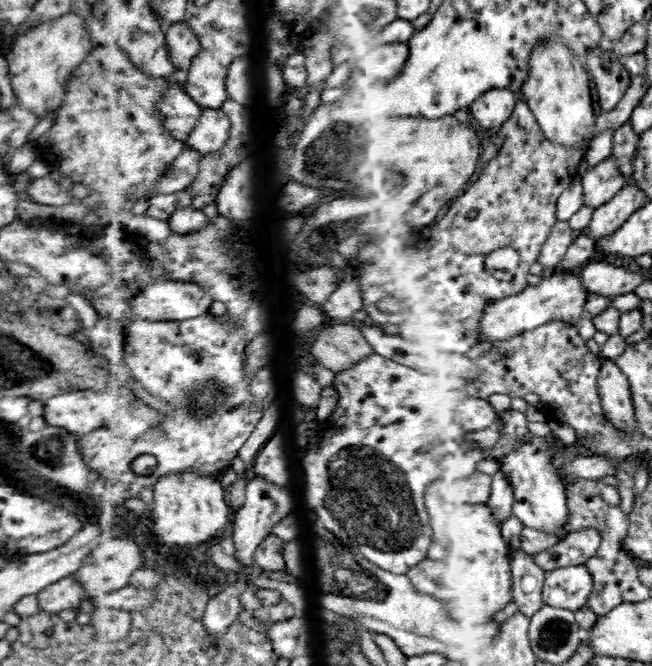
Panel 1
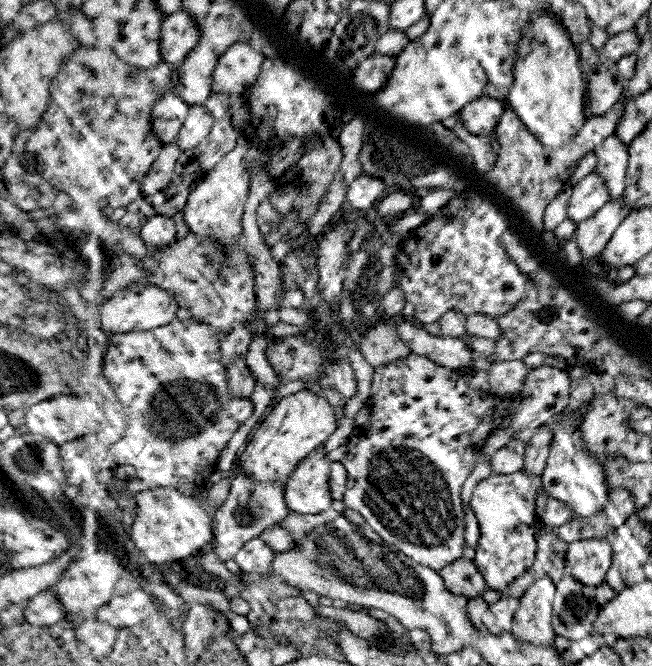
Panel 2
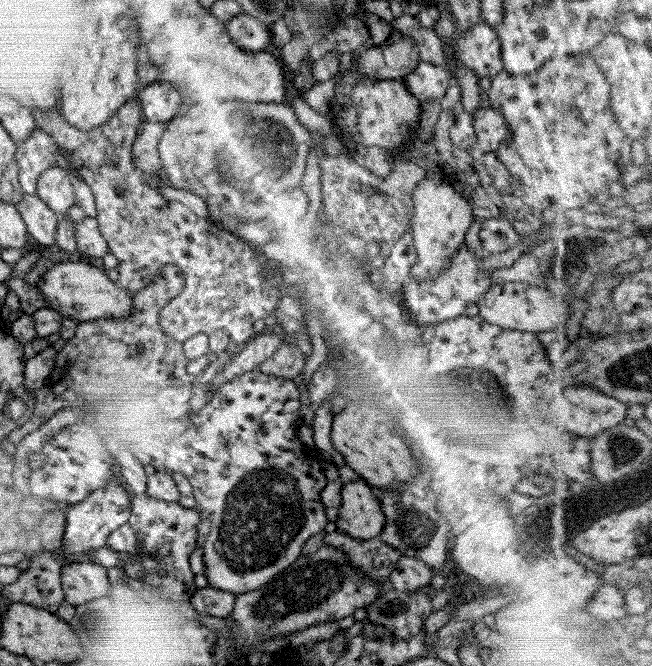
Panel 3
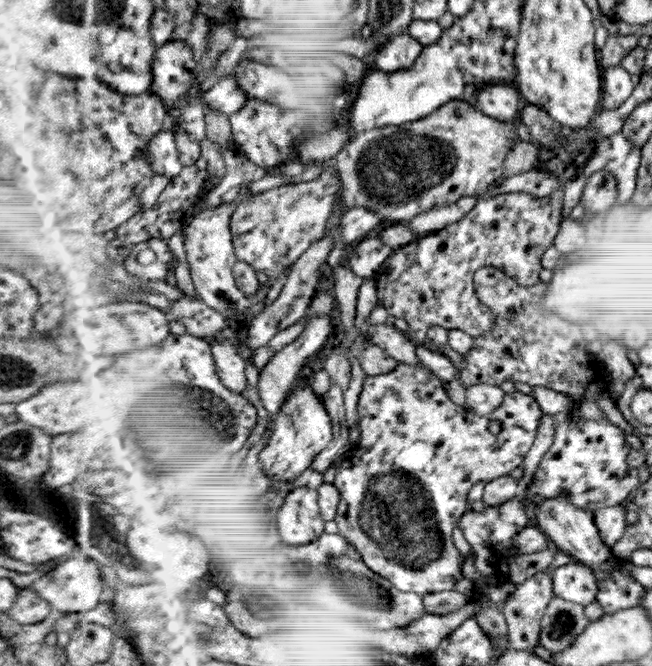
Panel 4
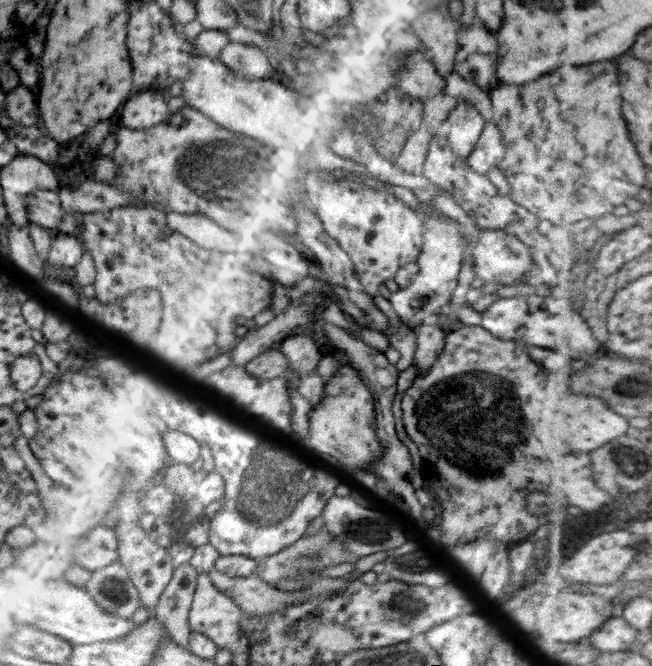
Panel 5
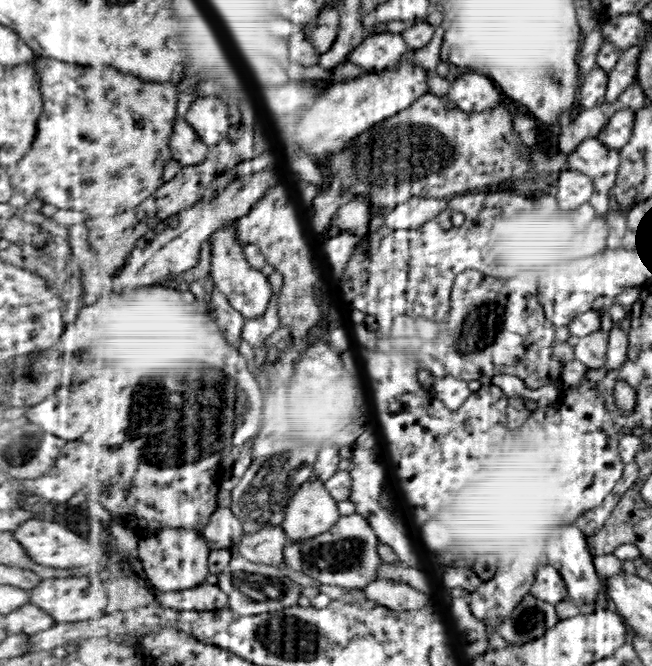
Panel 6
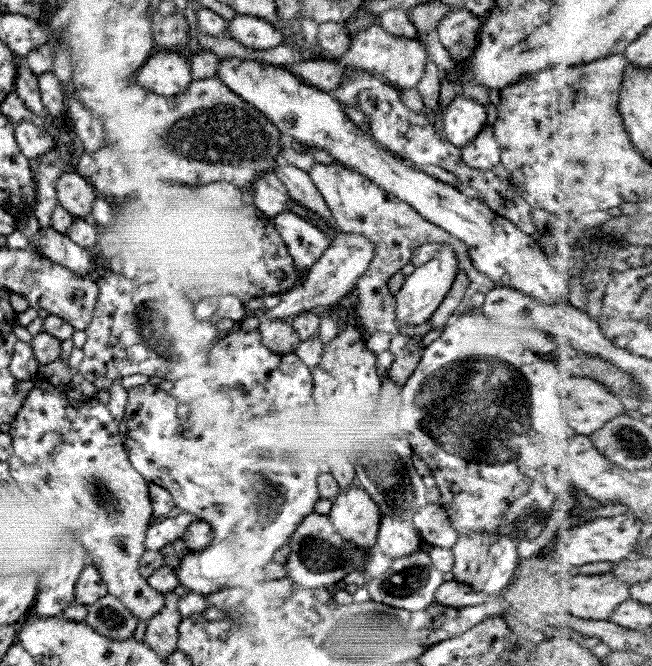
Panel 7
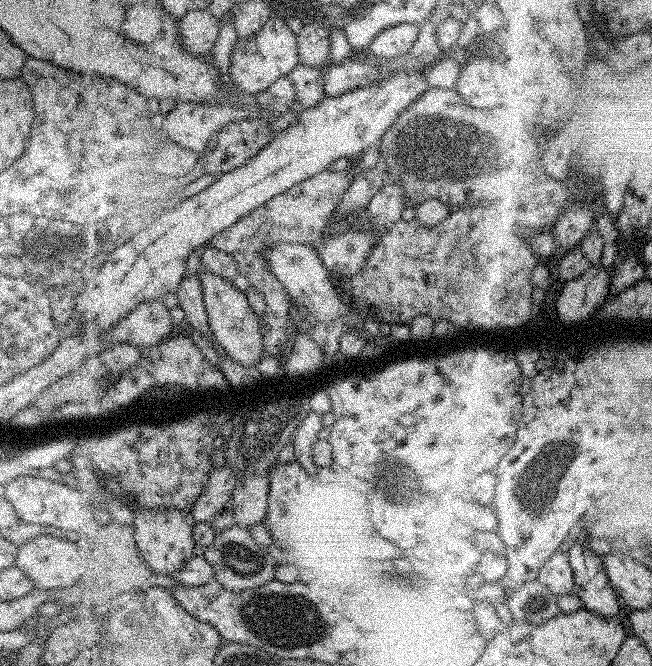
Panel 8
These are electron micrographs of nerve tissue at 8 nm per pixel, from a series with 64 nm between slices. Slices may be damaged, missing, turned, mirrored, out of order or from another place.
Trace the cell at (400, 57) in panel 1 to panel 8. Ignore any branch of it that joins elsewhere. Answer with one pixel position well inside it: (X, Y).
(397, 41)

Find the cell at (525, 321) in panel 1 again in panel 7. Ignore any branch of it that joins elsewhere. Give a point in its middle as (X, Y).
(50, 287)

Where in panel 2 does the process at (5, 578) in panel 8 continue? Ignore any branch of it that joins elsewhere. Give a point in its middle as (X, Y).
(43, 610)

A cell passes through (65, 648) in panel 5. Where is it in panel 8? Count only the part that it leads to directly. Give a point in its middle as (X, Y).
(634, 659)

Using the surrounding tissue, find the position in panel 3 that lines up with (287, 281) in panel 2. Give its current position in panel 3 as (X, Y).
(366, 282)

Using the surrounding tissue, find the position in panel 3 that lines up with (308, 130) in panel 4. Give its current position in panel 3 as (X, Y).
(339, 110)

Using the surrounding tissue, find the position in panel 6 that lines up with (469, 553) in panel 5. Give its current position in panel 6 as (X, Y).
(177, 530)

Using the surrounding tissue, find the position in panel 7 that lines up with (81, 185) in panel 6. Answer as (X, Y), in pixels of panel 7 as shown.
(586, 184)

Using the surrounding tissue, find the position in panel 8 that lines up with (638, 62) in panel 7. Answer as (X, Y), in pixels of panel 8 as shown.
(14, 68)

